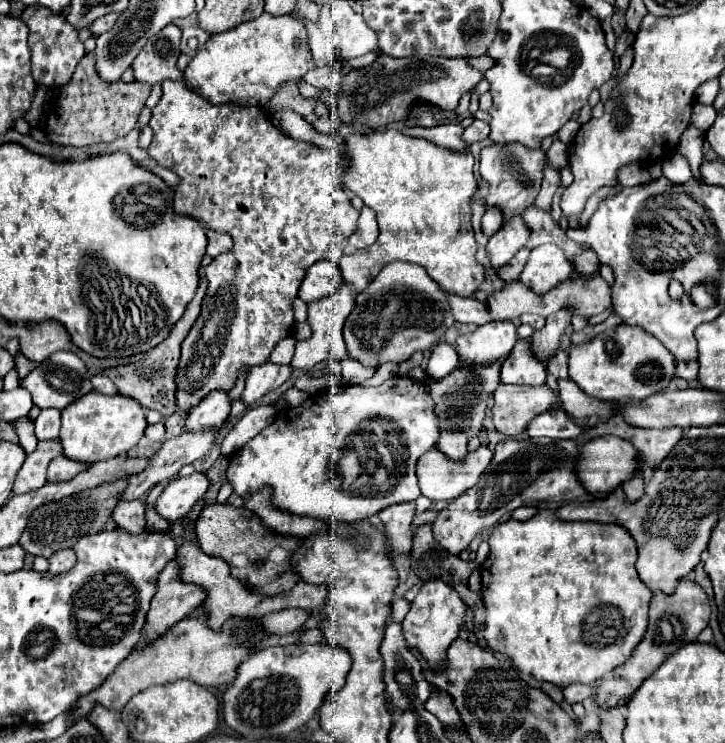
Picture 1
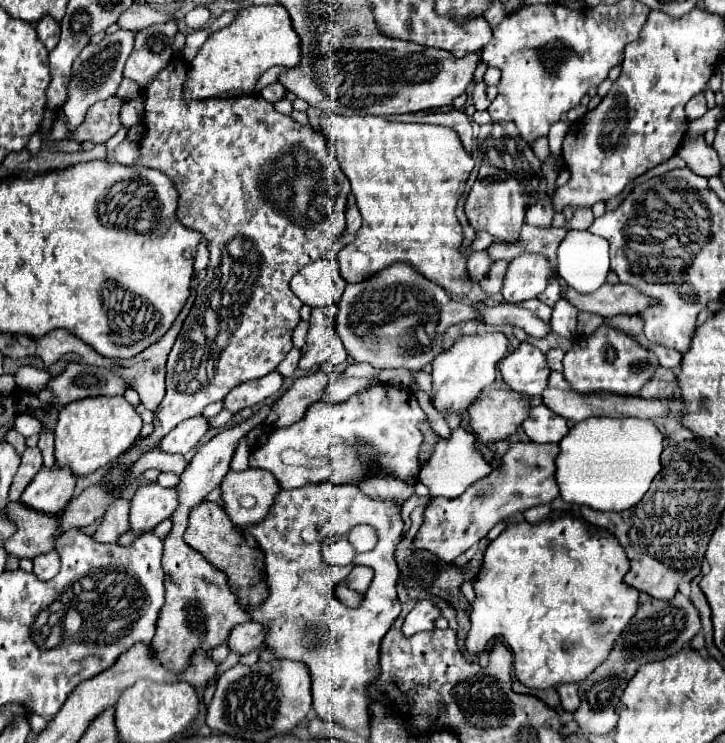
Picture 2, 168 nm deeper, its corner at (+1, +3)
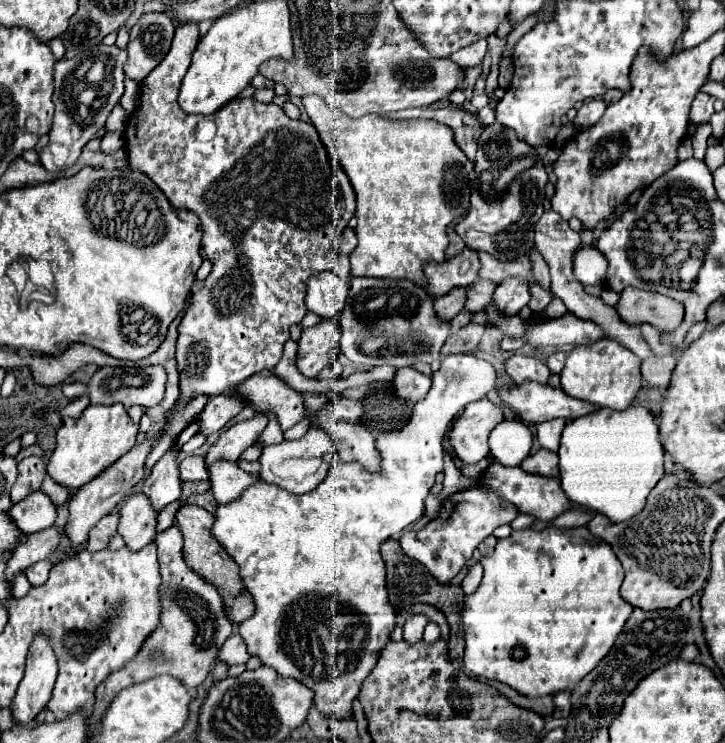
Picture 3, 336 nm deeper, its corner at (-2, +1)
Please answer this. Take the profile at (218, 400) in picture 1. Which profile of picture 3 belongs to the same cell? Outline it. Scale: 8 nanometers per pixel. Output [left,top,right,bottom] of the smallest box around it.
[143,444,181,510]

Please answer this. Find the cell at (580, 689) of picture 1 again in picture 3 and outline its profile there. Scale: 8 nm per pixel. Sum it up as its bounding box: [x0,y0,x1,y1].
[555,692,571,718]

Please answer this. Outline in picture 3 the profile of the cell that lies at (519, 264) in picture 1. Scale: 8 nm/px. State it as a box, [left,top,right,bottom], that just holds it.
[465,280,497,312]

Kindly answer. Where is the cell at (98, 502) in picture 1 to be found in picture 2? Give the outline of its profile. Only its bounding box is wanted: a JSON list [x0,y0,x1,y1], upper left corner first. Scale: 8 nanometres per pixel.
[2,502,60,558]

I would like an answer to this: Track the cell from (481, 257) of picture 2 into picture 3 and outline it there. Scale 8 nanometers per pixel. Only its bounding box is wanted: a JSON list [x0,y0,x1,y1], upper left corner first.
[435,286,469,320]

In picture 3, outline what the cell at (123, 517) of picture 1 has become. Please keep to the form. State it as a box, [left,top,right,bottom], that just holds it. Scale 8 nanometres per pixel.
[87,514,119,552]

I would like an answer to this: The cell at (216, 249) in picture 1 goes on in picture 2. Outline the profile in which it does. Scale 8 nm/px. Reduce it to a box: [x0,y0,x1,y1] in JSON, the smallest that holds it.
[194,240,208,272]

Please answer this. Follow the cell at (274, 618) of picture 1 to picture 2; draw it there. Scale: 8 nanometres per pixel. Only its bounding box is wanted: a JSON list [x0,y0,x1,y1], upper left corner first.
[228,622,264,654]

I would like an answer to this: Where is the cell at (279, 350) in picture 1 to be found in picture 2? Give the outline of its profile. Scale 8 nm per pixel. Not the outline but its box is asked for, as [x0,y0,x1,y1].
[278,348,300,378]

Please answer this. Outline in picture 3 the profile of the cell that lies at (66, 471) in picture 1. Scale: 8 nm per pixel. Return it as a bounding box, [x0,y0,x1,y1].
[9,490,57,536]

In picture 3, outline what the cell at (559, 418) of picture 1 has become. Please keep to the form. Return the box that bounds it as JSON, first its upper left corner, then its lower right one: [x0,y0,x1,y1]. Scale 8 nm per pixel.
[535,420,565,452]

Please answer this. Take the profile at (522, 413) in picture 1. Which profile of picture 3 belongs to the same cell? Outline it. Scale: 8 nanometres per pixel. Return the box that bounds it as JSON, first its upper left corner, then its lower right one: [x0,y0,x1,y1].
[449,398,503,464]

